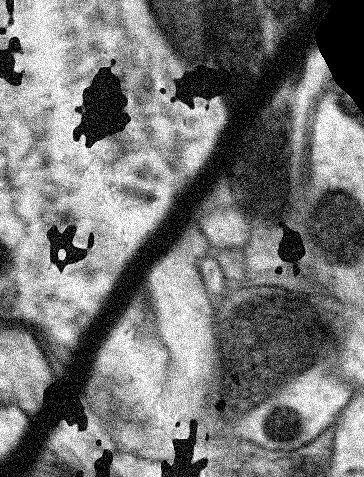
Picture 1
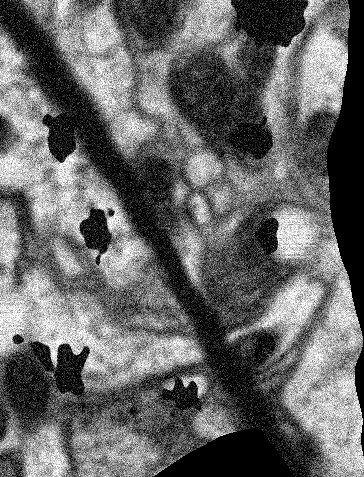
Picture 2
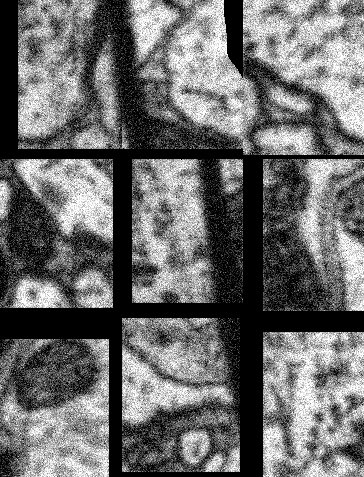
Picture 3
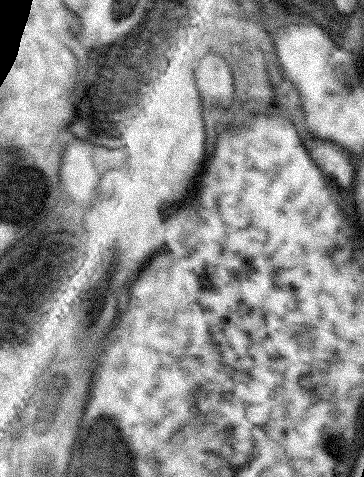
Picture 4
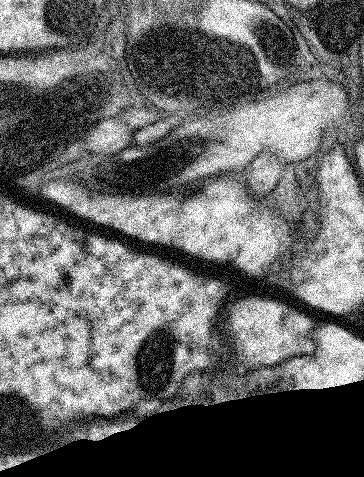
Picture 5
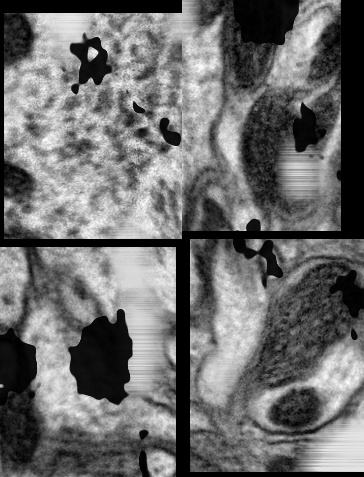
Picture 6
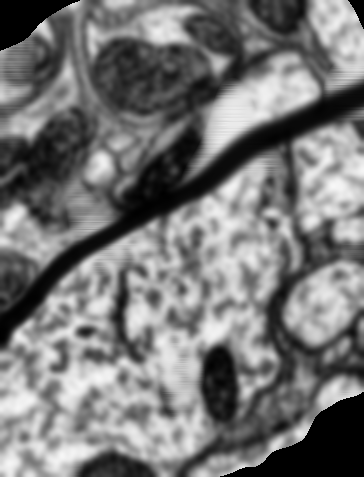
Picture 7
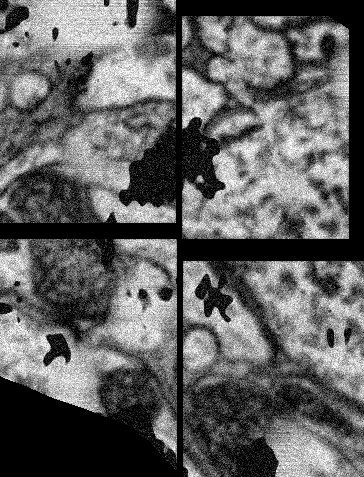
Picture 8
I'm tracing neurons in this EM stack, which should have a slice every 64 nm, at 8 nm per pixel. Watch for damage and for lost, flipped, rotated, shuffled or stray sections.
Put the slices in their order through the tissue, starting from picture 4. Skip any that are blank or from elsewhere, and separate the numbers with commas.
4, 8, 3, 1, 6, 2, 5, 7

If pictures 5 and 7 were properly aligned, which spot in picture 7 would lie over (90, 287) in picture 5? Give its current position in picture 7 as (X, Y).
(141, 322)

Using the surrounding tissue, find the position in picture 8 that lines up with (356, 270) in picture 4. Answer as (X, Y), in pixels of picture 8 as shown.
(314, 99)

